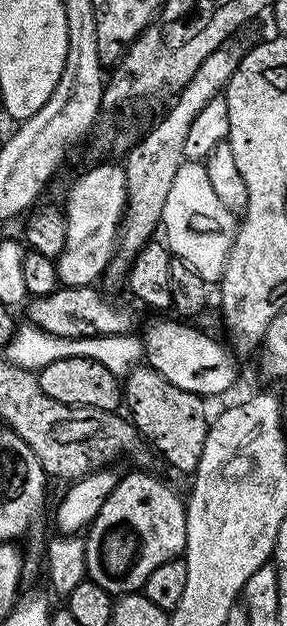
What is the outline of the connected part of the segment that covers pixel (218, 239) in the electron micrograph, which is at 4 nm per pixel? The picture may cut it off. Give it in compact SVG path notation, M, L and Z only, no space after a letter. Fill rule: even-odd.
M185 160L175 173L174 184L170 184L170 193L166 195L162 238L169 251L190 264L204 282L219 283L232 242L236 239L237 225L234 215L219 202L214 187L210 185L210 176L206 176L203 161Z

